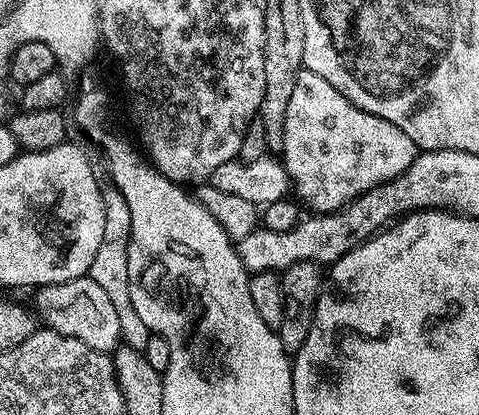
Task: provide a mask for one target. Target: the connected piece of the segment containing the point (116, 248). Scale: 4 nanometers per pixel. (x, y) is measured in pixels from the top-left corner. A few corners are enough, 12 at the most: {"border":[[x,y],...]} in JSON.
{"border":[[113,185],[102,188],[104,237],[88,276],[108,294],[121,338],[145,350],[150,329],[128,283],[131,211]]}

